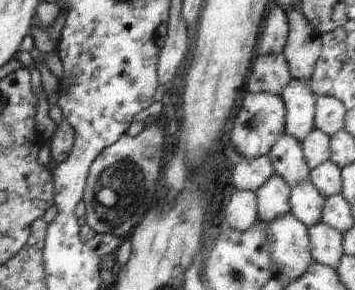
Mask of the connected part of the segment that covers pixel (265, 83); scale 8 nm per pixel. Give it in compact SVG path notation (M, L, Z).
M282 53L259 55L250 68L245 89L255 94L264 92L281 96L292 79L287 59Z

